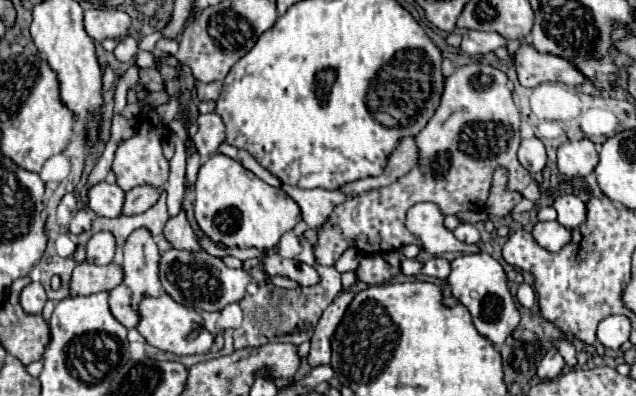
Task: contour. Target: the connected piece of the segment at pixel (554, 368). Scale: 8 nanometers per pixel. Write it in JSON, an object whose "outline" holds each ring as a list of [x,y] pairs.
{"outline":[[[551,346],[545,352],[541,364],[537,366],[537,374],[539,374],[541,380],[553,380],[553,378],[557,378],[563,372],[563,366],[565,366],[563,356],[559,354],[559,350],[555,346]]]}

